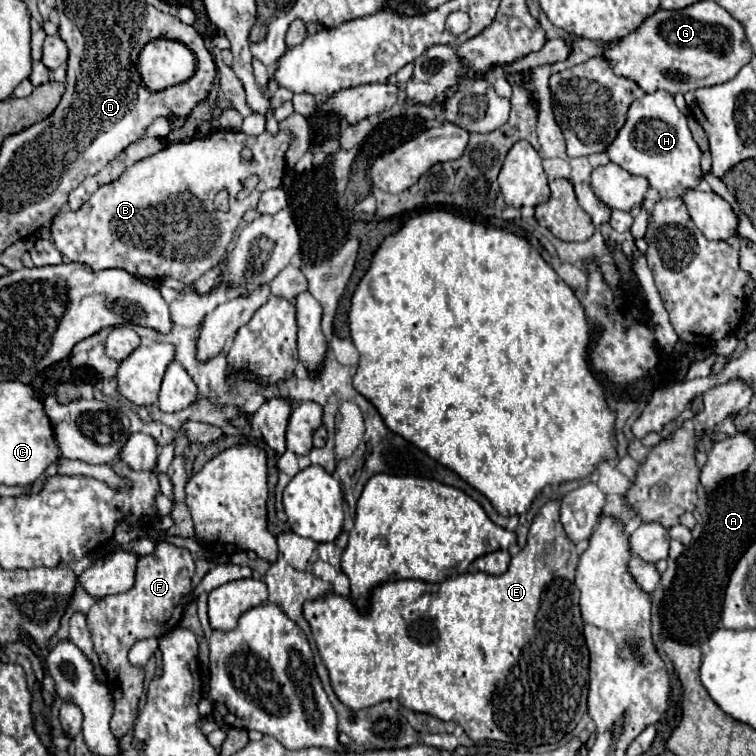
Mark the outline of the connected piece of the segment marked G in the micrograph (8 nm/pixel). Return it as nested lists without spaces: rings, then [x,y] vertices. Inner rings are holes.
[[[698,1],[680,11],[658,9],[652,17],[648,17],[634,33],[628,37],[610,43],[610,47],[602,55],[616,75],[628,77],[636,81],[646,93],[654,93],[656,89],[664,89],[672,95],[694,91],[698,87],[710,87],[724,81],[730,81],[752,57],[752,47],[744,35],[744,27],[736,21],[726,9],[722,9],[714,1]]]

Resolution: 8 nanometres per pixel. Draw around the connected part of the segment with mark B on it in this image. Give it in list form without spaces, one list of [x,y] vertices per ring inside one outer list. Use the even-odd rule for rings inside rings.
[[[280,129],[276,135],[268,135],[268,131],[266,131],[266,133],[258,135],[258,137],[248,137],[248,135],[244,135],[242,131],[214,131],[214,133],[206,135],[204,139],[192,139],[192,141],[188,141],[188,143],[174,143],[174,145],[170,145],[170,147],[158,151],[156,155],[152,155],[152,157],[148,157],[148,159],[144,159],[144,161],[138,161],[136,165],[132,165],[130,169],[126,169],[124,175],[122,175],[118,181],[98,187],[98,191],[92,193],[90,201],[86,201],[80,211],[74,211],[74,213],[72,213],[72,211],[66,211],[60,219],[54,221],[54,225],[52,225],[52,239],[54,239],[56,247],[60,249],[60,253],[62,253],[64,257],[68,257],[70,261],[76,261],[76,263],[86,263],[86,265],[92,267],[94,271],[118,267],[118,269],[126,269],[128,273],[132,273],[132,275],[136,275],[136,277],[142,277],[142,279],[148,279],[148,277],[150,277],[150,279],[176,277],[176,279],[182,281],[182,283],[192,283],[192,281],[198,279],[202,273],[206,273],[208,269],[212,269],[214,265],[218,265],[220,257],[226,253],[226,245],[232,241],[232,235],[234,235],[234,231],[236,231],[236,227],[238,227],[238,221],[242,219],[242,215],[244,215],[248,209],[254,209],[256,203],[250,203],[250,199],[246,199],[246,201],[242,201],[242,203],[236,203],[236,195],[244,189],[244,181],[246,181],[250,175],[258,175],[258,177],[260,177],[260,183],[258,183],[258,187],[256,187],[256,193],[252,193],[254,199],[258,197],[258,193],[262,193],[262,191],[266,191],[266,189],[280,187],[280,181],[282,181],[282,175],[284,175],[284,155],[286,155],[290,143],[292,143],[292,133],[290,133],[290,131],[282,131],[282,129]],[[244,147],[248,147],[248,149],[252,151],[252,159],[250,159],[250,161],[244,161],[244,159],[242,159],[242,149],[244,149]],[[222,189],[226,189],[228,195],[230,195],[230,211],[228,211],[228,213],[220,213],[220,211],[216,211],[214,205],[212,205],[216,193],[222,191]]]

